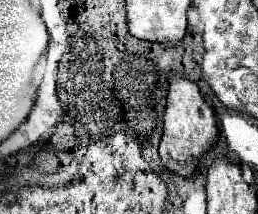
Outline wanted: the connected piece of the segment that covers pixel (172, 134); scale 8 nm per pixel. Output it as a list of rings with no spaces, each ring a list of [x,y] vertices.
[[[172,76],[168,84],[164,134],[160,142],[162,164],[168,170],[176,172],[178,176],[192,176],[196,160],[216,142],[216,138],[218,138],[218,124],[212,108],[208,108],[208,102],[200,94],[200,88],[186,76]]]

